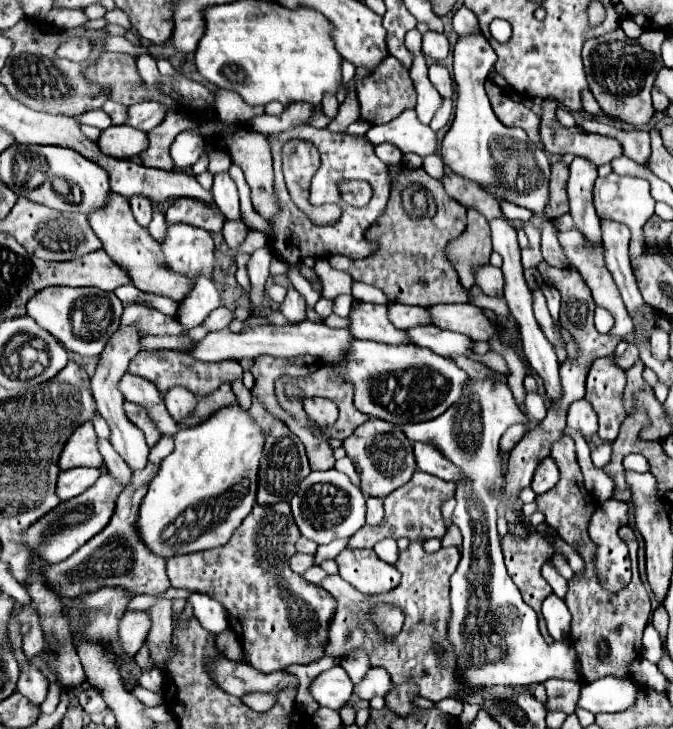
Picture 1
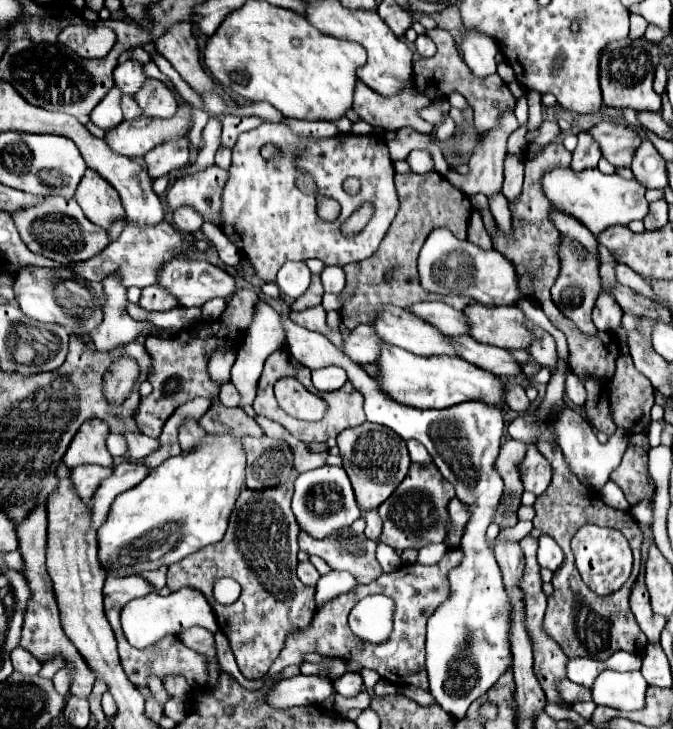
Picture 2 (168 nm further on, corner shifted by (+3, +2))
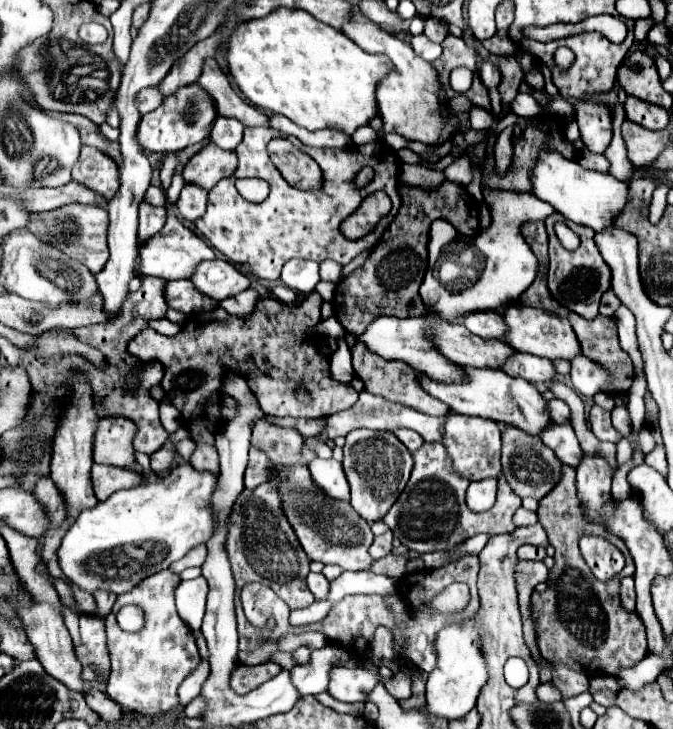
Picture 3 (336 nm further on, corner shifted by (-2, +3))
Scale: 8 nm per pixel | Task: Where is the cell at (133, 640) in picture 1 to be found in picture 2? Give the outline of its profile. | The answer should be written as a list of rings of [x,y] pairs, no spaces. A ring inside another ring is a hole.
[[[184,586],[176,592],[170,592],[168,596],[160,596],[158,592],[154,592],[144,598],[136,598],[128,602],[120,612],[120,624],[126,632],[126,640],[136,648],[146,648],[158,642],[160,638],[164,638],[166,634],[180,634],[182,630],[192,626],[202,626],[210,632],[218,630],[218,622],[212,606],[204,598],[204,594],[192,586]]]

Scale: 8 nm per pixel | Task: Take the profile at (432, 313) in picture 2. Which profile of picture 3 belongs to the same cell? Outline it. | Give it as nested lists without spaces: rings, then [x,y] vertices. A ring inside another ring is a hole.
[[[477,311],[463,317],[463,325],[483,337],[483,339],[501,339],[505,337],[505,321],[501,321],[501,315],[497,311]]]

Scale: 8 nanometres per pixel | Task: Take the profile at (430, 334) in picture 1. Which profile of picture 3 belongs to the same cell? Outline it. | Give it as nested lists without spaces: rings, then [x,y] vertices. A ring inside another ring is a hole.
[[[511,353],[507,361],[501,365],[501,371],[505,371],[511,377],[523,377],[531,383],[551,381],[555,375],[553,363],[549,359],[527,353]]]

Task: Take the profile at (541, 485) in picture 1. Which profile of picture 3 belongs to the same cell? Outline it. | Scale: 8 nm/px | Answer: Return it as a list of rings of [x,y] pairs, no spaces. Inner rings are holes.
[[[505,429],[503,431],[503,453],[501,453],[503,473],[509,485],[519,493],[519,497],[545,497],[553,485],[557,485],[561,477],[561,463],[557,461],[555,453],[545,447],[537,435],[529,435],[521,429]]]

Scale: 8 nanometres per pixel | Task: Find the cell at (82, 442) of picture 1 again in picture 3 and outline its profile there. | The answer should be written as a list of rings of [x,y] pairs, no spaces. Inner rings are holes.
[[[105,417],[97,423],[93,441],[93,461],[101,465],[131,467],[133,465],[133,433],[135,425],[125,417]]]

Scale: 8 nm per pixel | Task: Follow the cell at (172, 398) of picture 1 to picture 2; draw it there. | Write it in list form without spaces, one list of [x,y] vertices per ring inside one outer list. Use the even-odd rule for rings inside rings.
[[[186,420],[180,428],[180,446],[182,446],[182,452],[192,452],[196,448],[196,442],[200,442],[200,438],[204,436],[206,432],[198,426],[196,420]]]

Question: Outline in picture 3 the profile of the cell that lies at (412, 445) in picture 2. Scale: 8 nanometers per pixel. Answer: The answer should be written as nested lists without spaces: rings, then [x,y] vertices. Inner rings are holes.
[[[397,429],[395,435],[405,443],[405,447],[407,447],[411,453],[415,453],[417,449],[421,449],[421,445],[425,443],[423,437],[421,437],[419,433],[413,433],[411,429]]]

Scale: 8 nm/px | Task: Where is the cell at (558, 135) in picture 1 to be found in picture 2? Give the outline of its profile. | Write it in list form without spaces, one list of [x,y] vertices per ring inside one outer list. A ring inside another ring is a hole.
[[[612,120],[596,124],[590,130],[590,134],[600,144],[602,156],[616,168],[630,168],[632,154],[636,152],[636,146],[640,146],[642,142],[642,138],[632,126],[626,126],[622,122],[612,122]]]

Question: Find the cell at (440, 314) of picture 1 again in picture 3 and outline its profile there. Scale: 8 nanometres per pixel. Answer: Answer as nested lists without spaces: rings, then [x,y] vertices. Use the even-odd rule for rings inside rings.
[[[511,305],[505,309],[503,319],[507,323],[507,333],[505,339],[507,345],[511,345],[515,351],[521,353],[531,353],[537,357],[545,357],[545,359],[573,359],[575,355],[581,353],[575,331],[571,329],[569,321],[565,317],[557,317],[557,315],[549,315],[543,309],[535,309],[535,307],[527,307],[527,305]]]

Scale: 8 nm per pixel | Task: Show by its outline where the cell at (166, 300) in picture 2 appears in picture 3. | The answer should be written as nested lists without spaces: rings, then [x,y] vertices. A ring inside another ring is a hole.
[[[187,279],[167,281],[165,301],[169,309],[177,309],[185,315],[193,315],[217,307],[217,301],[209,301],[209,297],[201,297],[201,293],[197,293],[197,289],[193,289],[193,283]]]

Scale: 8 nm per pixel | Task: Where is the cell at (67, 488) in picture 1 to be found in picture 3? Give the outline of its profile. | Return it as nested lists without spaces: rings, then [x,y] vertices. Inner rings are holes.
[[[93,465],[91,467],[91,481],[93,491],[99,501],[105,501],[119,489],[127,489],[133,485],[141,485],[141,475],[133,469],[123,467],[109,467],[109,465]]]

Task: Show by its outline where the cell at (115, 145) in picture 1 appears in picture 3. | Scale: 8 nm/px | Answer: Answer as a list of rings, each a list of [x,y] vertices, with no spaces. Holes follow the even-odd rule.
[[[193,83],[179,89],[173,97],[165,99],[153,113],[147,113],[145,117],[141,117],[135,137],[143,151],[177,153],[209,137],[215,117],[217,117],[217,109],[213,109],[213,99],[197,83]]]

